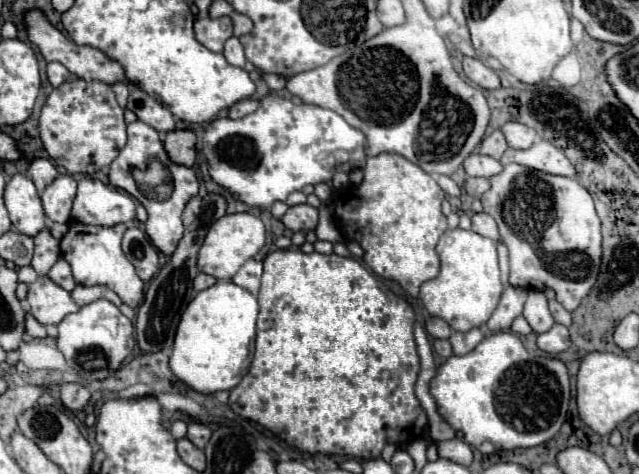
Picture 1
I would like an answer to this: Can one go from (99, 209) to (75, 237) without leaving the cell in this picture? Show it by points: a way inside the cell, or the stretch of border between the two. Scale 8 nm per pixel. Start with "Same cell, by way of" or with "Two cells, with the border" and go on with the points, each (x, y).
Two cells, with the border (71, 220), (86, 223), (87, 225), (105, 227), (115, 226), (117, 225), (117, 223), (126, 223), (129, 225)

